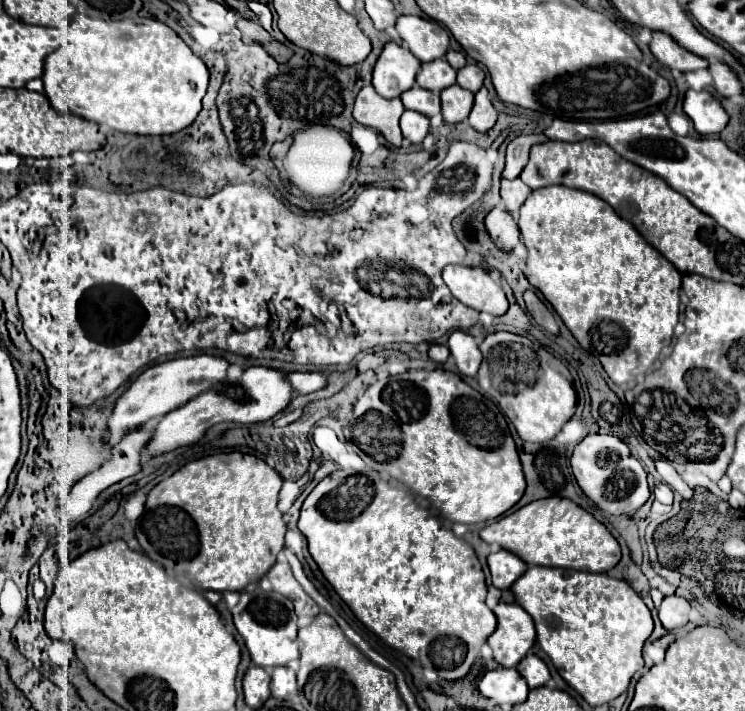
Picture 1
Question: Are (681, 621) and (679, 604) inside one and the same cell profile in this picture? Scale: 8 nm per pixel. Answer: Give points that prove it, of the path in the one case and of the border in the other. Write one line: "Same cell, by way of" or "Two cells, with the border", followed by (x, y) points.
Same cell, by way of (676, 613)

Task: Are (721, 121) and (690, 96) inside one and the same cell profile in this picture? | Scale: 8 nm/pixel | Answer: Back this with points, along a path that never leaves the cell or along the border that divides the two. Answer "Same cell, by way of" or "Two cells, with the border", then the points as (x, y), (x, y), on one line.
Same cell, by way of (711, 126)

